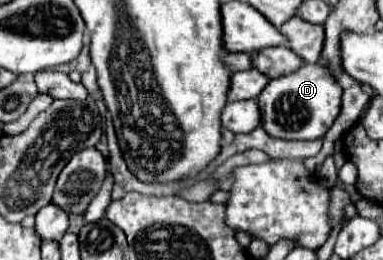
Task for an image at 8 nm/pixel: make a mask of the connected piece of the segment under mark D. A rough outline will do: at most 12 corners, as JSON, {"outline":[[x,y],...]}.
{"outline":[[322,64],[270,80],[262,128],[280,140],[322,138],[342,88]]}

